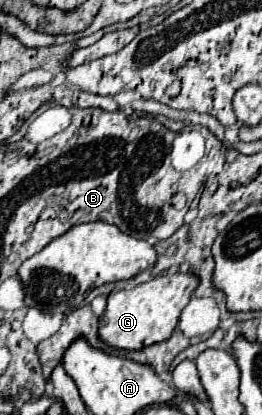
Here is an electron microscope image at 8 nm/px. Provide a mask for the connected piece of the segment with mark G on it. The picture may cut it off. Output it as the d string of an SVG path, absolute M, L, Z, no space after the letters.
M168 272L166 276L156 276L130 290L112 292L108 296L106 312L98 322L98 338L120 350L142 350L144 346L168 340L196 286L196 276L188 272Z

